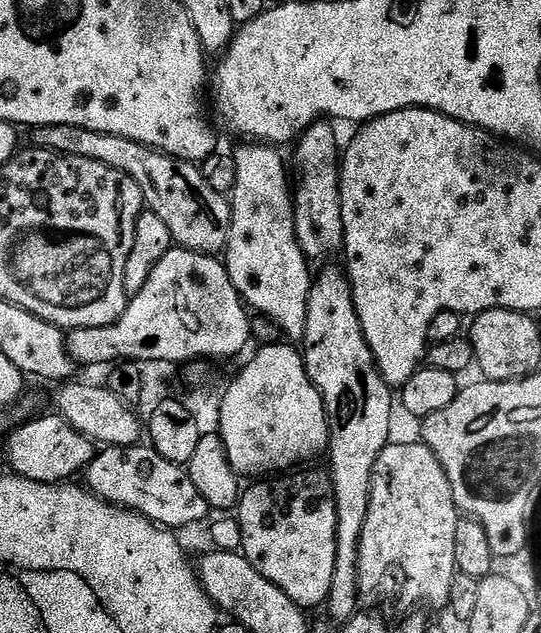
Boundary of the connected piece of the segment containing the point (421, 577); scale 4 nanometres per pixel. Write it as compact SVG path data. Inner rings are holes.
M421 440L391 443L380 451L372 471L372 495L368 503L368 519L358 540L358 592L363 598L374 597L386 589L390 573L398 573L402 582L398 593L406 601L419 601L438 609L448 606L448 587L456 572L456 523L460 510L454 504L448 475L434 452Z

